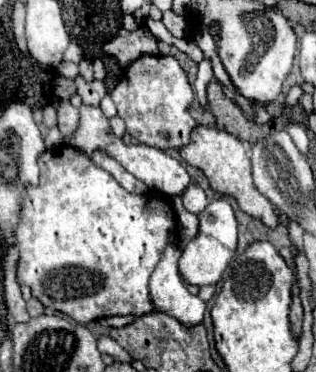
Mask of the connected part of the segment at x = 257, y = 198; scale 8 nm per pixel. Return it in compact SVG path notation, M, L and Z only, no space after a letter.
M198 125L192 131L192 141L180 149L180 155L190 165L194 165L194 167L204 171L204 175L208 177L210 187L214 191L218 191L222 195L232 195L238 201L242 211L246 211L248 215L260 219L264 225L268 225L268 227L276 227L278 225L278 215L276 215L272 203L262 193L258 193L258 189L252 183L250 157L248 157L246 149L244 149L244 143L238 137L230 135L228 131L216 129L216 127Z

